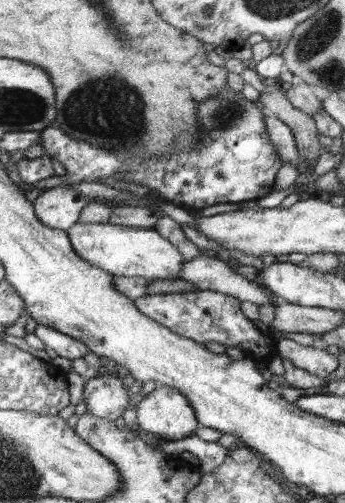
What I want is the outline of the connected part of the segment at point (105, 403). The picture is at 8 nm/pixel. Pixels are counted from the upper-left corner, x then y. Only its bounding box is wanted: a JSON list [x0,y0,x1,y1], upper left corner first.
[82,369,132,421]

